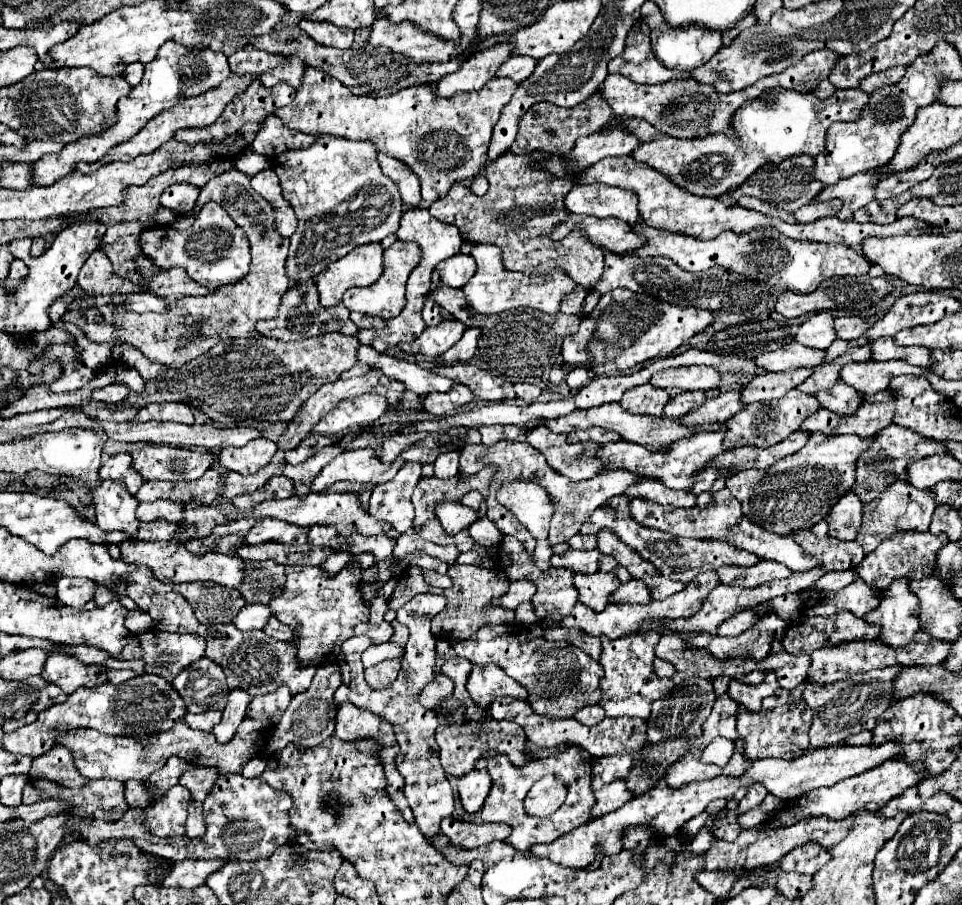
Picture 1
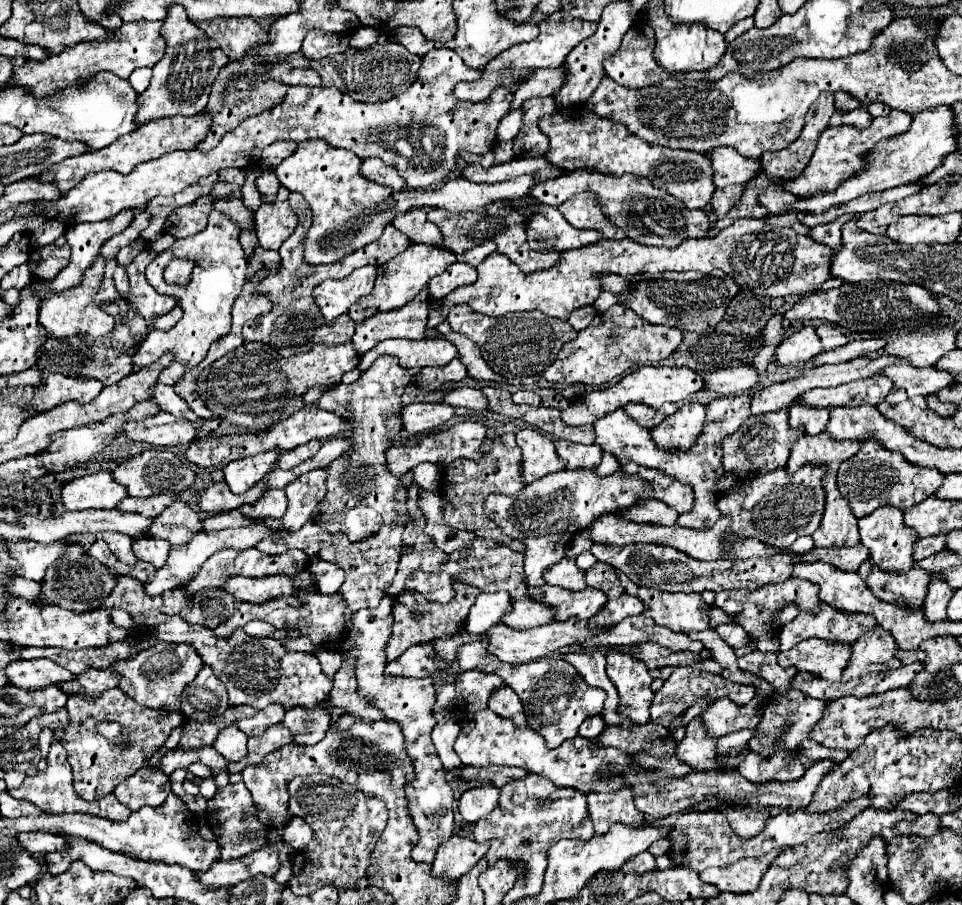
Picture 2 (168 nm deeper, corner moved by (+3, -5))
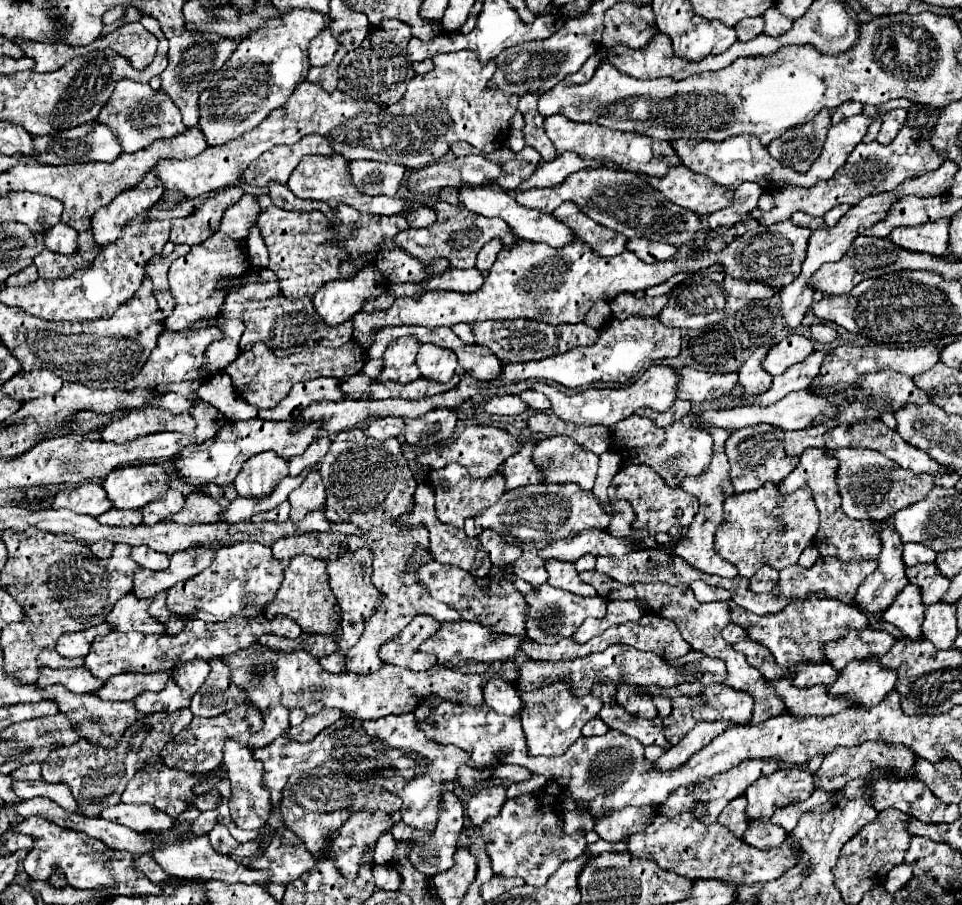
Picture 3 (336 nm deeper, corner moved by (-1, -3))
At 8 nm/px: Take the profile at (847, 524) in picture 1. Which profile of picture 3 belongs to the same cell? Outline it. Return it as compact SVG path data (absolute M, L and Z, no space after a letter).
M827 448L823 450L805 450L801 454L799 464L795 470L781 482L779 490L781 494L791 494L801 486L809 486L815 498L815 504L821 514L821 526L815 536L815 546L819 548L821 556L837 556L843 562L859 560L859 558L877 558L881 552L881 540L879 540L879 528L875 528L869 520L851 520L841 510L841 496L837 490L837 458L829 458Z

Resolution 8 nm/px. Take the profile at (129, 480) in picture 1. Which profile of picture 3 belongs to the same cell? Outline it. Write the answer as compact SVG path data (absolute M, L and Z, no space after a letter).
M85 482L73 490L61 490L53 500L53 508L67 508L77 514L97 518L109 508L113 508L113 504L105 496L105 488L101 484Z

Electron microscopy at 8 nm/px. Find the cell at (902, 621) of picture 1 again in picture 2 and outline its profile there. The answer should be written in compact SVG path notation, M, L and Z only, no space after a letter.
M875 628L861 636L857 644L851 648L851 658L843 670L841 682L849 682L873 672L887 672L897 670L903 664L893 656L897 650L897 644L893 644L893 638L883 630Z

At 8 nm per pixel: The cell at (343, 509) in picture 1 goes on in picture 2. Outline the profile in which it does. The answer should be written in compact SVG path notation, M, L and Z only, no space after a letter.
M257 520L257 522L253 522L251 526L237 528L237 530L221 530L221 532L211 532L211 534L197 532L187 544L183 544L183 546L171 546L165 568L157 570L155 576L153 576L149 582L145 582L145 592L147 592L149 596L157 596L157 594L161 594L161 592L165 592L165 590L181 588L181 584L185 584L185 580L189 580L189 576L193 576L193 572L197 572L197 568L201 568L201 564L203 564L209 556L213 556L215 552L227 548L245 550L245 548L255 546L259 540L263 540L263 538L267 538L267 536L281 536L281 534L287 534L287 532L269 532L269 528L263 526L263 520Z

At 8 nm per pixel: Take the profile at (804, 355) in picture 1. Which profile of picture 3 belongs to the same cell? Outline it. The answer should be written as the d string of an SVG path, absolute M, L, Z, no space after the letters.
M681 368L681 384L677 388L677 398L703 402L703 400L719 400L729 394L737 386L737 372L721 374L721 372L701 372L695 368Z

